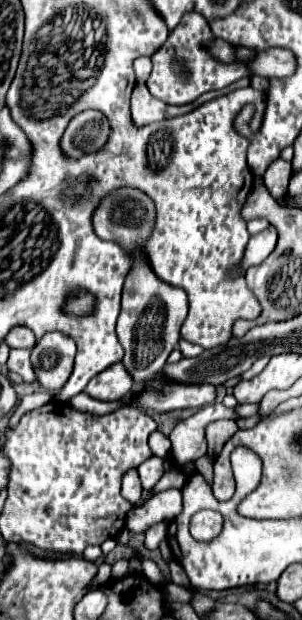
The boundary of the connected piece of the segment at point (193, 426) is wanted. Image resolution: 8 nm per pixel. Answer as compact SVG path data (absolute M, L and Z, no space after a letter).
M212 403L202 407L200 411L196 411L194 415L190 415L188 419L180 421L172 433L170 433L170 441L172 441L172 449L170 449L170 457L178 467L184 467L188 463L194 463L196 459L206 455L206 425L218 419L232 419L238 421L238 413L236 409L228 409L222 403Z

